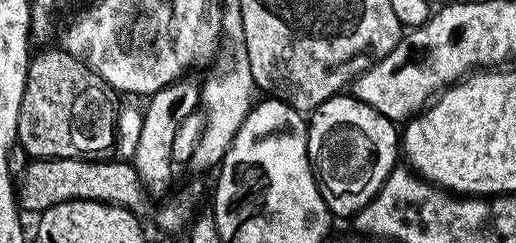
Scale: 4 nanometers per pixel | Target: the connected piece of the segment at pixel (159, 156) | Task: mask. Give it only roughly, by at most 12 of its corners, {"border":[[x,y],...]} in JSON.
{"border":[[191,75],[150,94],[133,164],[144,189],[166,194],[173,138],[200,108]]}

